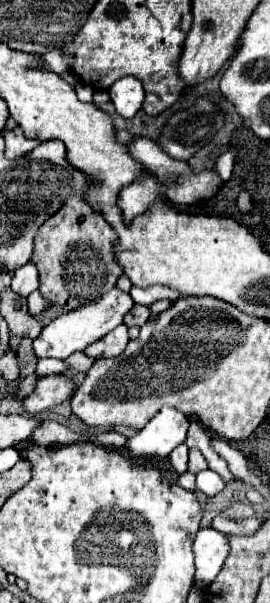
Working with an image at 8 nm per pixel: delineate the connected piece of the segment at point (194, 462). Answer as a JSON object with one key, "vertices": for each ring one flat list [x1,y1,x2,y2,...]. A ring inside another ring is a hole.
{"vertices":[[189,449,187,470,191,473,199,473,199,471,203,471,207,469,207,467,209,467,209,465,207,465,205,457,201,455,201,451,199,451,199,449]]}

